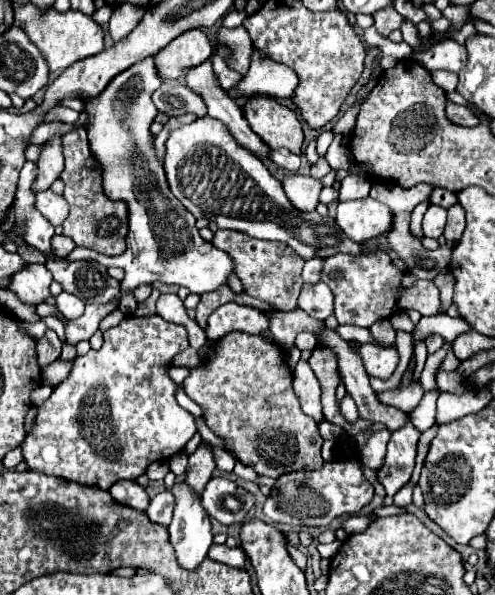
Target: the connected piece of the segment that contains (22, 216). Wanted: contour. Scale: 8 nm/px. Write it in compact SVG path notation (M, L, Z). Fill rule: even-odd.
M26 163L22 167L18 189L16 189L16 225L22 227L24 239L28 245L38 249L46 257L50 257L52 255L50 239L54 235L54 227L46 219L42 219L42 215L34 207L36 197L30 189L34 183L34 177L36 177L36 165Z

